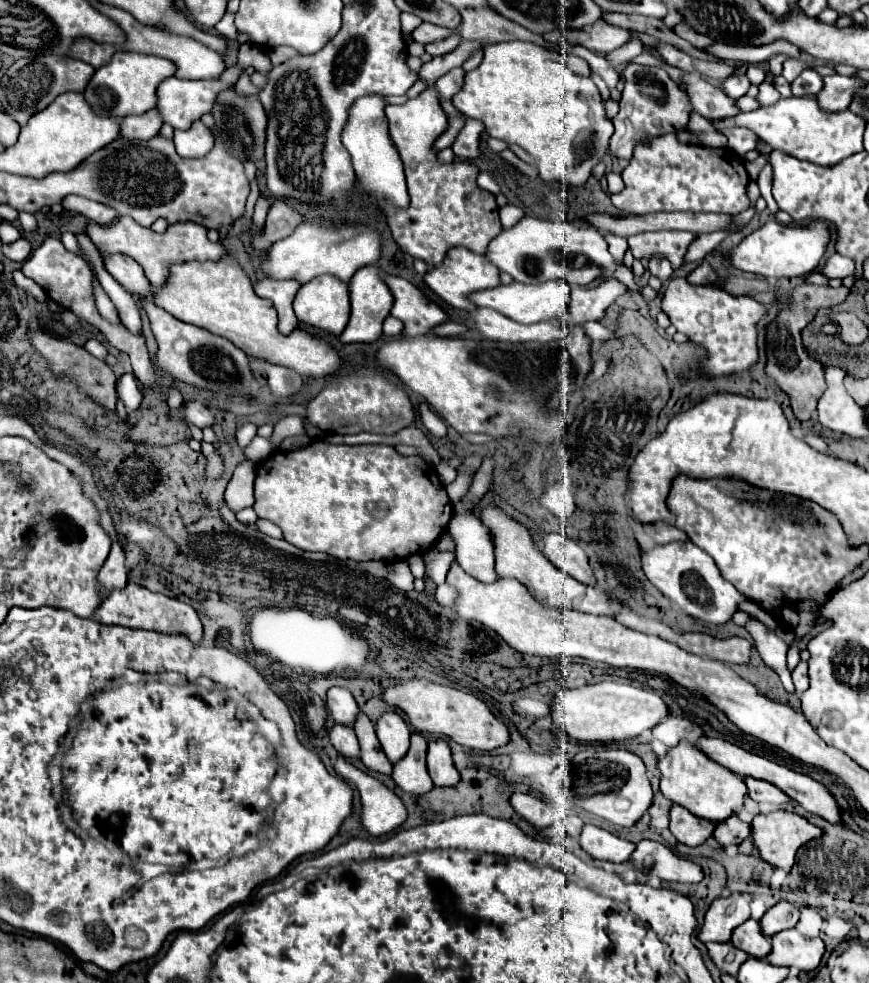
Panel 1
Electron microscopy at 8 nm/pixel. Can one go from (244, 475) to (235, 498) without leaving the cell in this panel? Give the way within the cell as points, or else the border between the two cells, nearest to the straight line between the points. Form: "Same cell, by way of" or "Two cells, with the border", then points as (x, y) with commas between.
Same cell, by way of (236, 487)

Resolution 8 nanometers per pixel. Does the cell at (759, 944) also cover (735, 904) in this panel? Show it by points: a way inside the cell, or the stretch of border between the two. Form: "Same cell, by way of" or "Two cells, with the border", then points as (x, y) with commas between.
Two cells, with the border (731, 941), (734, 929), (738, 927), (738, 925), (745, 923), (750, 918)

